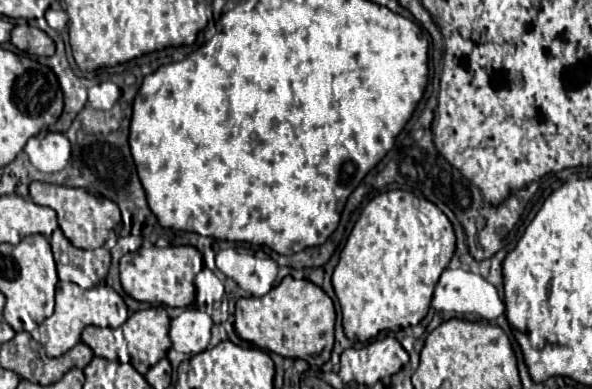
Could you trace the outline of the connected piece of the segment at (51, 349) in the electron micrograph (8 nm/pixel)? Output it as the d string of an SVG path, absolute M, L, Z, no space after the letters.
M59 282L55 300L57 300L57 304L55 304L53 316L45 318L39 325L41 344L43 344L49 358L61 356L67 350L71 350L81 340L81 332L83 332L85 326L93 324L93 326L101 326L101 328L119 328L129 316L127 304L123 302L123 298L107 284L99 284L95 288L83 290L77 284Z

